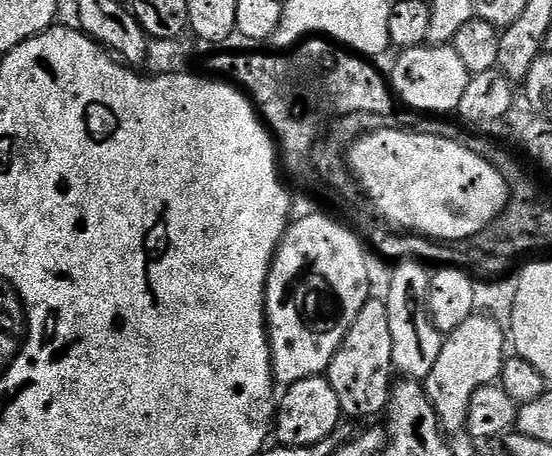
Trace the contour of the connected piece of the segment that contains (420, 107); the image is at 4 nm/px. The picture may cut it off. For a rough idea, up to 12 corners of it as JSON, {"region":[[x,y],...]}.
{"region":[[452,46],[397,53],[392,91],[419,114],[460,106],[472,73]]}

